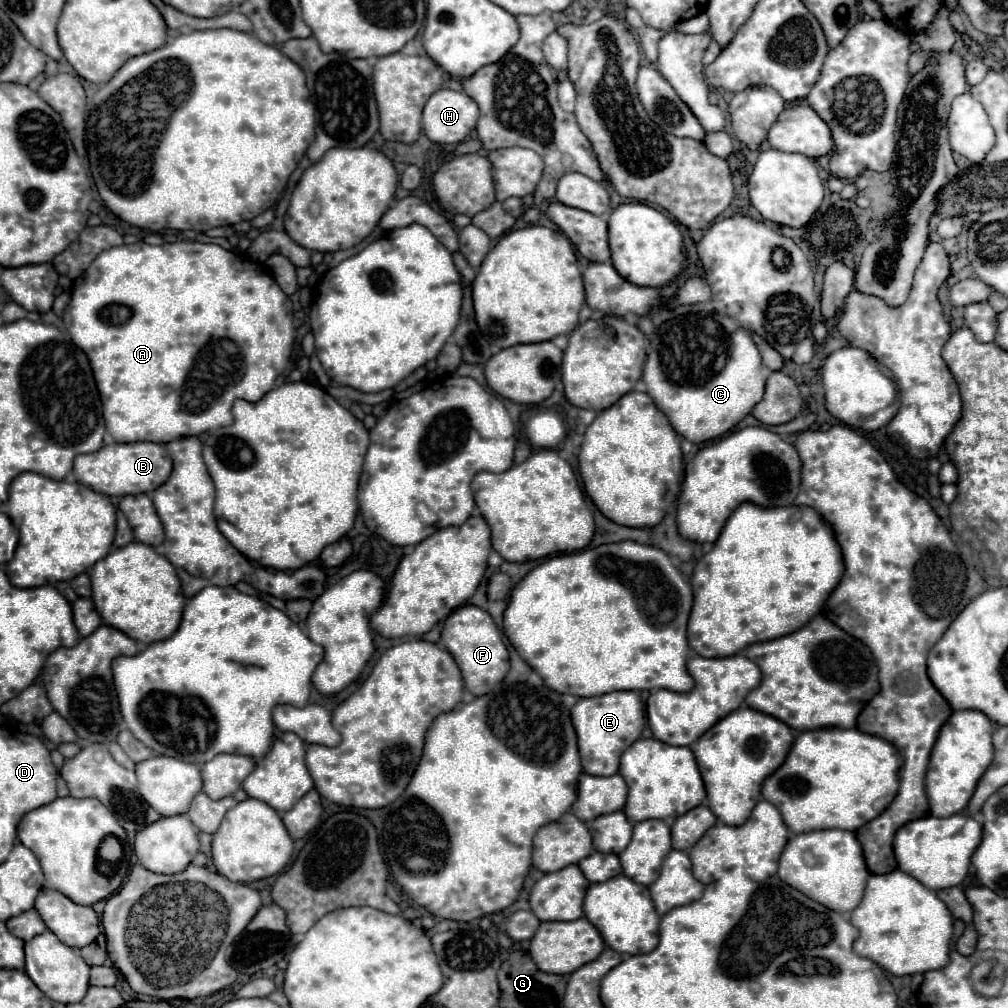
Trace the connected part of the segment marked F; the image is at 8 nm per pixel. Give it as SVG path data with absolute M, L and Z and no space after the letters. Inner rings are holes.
M461 606L457 608L447 620L441 630L441 642L447 646L447 650L453 654L455 662L459 664L463 672L463 680L469 692L475 696L483 696L499 684L507 670L509 670L509 652L501 640L501 632L495 626L489 612L477 608L477 606Z

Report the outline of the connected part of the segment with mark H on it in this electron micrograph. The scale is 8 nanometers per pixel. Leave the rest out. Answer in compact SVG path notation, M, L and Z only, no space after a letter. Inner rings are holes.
M441 88L423 108L423 132L437 144L459 144L477 124L479 106L465 92Z

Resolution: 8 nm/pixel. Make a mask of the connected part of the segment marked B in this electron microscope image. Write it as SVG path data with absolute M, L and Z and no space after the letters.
M135 442L135 444L113 444L103 446L93 454L81 454L75 458L73 472L77 482L89 486L105 496L127 496L153 492L171 474L171 458L163 444Z

